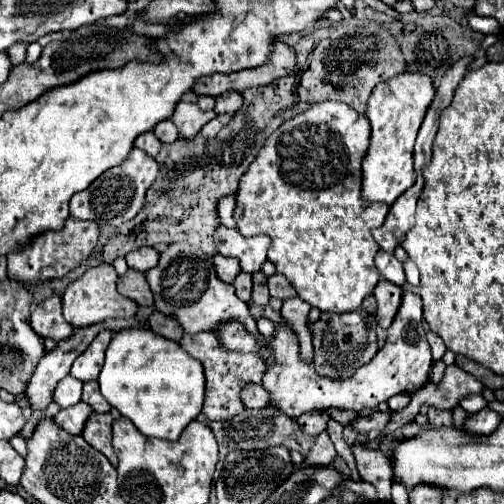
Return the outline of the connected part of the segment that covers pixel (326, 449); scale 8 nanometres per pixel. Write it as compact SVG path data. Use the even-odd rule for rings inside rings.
M323 431L323 433L317 437L313 449L311 449L311 451L307 453L307 457L303 459L303 465L305 465L305 467L327 467L327 465L333 463L335 455L337 455L337 453L335 453L335 447L333 447L327 431Z

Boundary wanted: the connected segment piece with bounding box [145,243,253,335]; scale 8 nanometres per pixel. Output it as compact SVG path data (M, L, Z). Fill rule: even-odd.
M171 243L161 255L157 267L145 273L151 291L155 295L157 311L171 315L179 321L185 333L201 333L211 331L217 323L227 319L239 319L245 325L253 319L249 315L247 305L235 295L233 285L223 283L213 269L213 259L203 253L199 247L189 243Z

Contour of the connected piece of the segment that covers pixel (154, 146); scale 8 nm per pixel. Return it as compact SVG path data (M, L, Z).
M147 131L147 133L141 133L137 139L135 139L135 147L143 149L147 155L155 157L159 151L161 151L161 141L155 137L153 131Z

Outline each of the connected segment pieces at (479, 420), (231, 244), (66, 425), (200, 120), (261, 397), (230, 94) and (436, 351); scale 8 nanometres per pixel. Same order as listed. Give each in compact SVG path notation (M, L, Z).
M485 407L465 419L465 427L469 431L477 431L477 433L491 433L491 431L495 431L495 427L499 423L501 423L501 415L497 411L491 411L489 407Z
M221 225L215 231L215 245L217 253L221 253L223 257L237 257L243 271L255 273L267 261L271 239L267 239L267 235L243 237L237 229L227 229Z
M79 401L79 403L73 405L73 407L61 409L61 411L53 417L53 421L55 421L55 425L59 425L61 429L65 429L67 433L71 433L71 435L81 435L83 427L85 427L85 421L87 421L87 417L89 417L91 413L93 413L93 409L91 409L87 403Z
M179 101L177 107L175 107L175 113L171 117L171 121L177 125L179 129L179 135L185 137L185 139L193 139L205 123L209 123L213 117L216 117L215 111L201 111L195 103L185 103L185 101Z
M249 383L249 385L243 385L241 399L243 399L243 405L247 409L259 409L259 407L267 407L269 393L261 385L251 385Z
M225 91L223 95L217 97L217 105L215 105L215 111L221 115L221 113L235 113L239 111L239 107L243 105L243 95L241 91Z
M433 331L427 333L427 339L429 339L429 345L431 345L431 349L433 349L433 359L439 361L439 359L445 355L445 351L447 351L443 339L441 339L437 333L433 333Z

